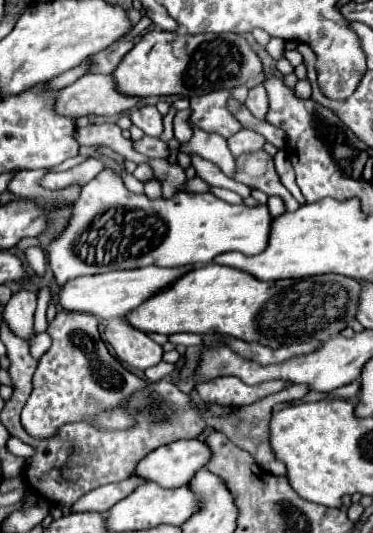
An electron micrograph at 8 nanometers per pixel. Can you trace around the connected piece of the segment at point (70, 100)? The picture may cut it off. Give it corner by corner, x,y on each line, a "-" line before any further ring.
88,73
76,83
60,89
56,109
66,117
76,119
86,117
90,113
112,117
130,111
140,103
140,97
120,93
118,85
114,83
116,81
110,75

